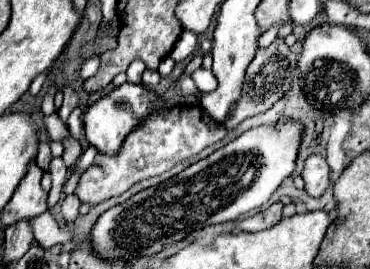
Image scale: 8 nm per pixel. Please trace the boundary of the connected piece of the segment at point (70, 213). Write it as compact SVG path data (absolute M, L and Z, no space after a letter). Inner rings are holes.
M70 194L62 200L62 216L66 218L66 222L78 218L78 208L80 208L80 200L76 200L76 194Z

